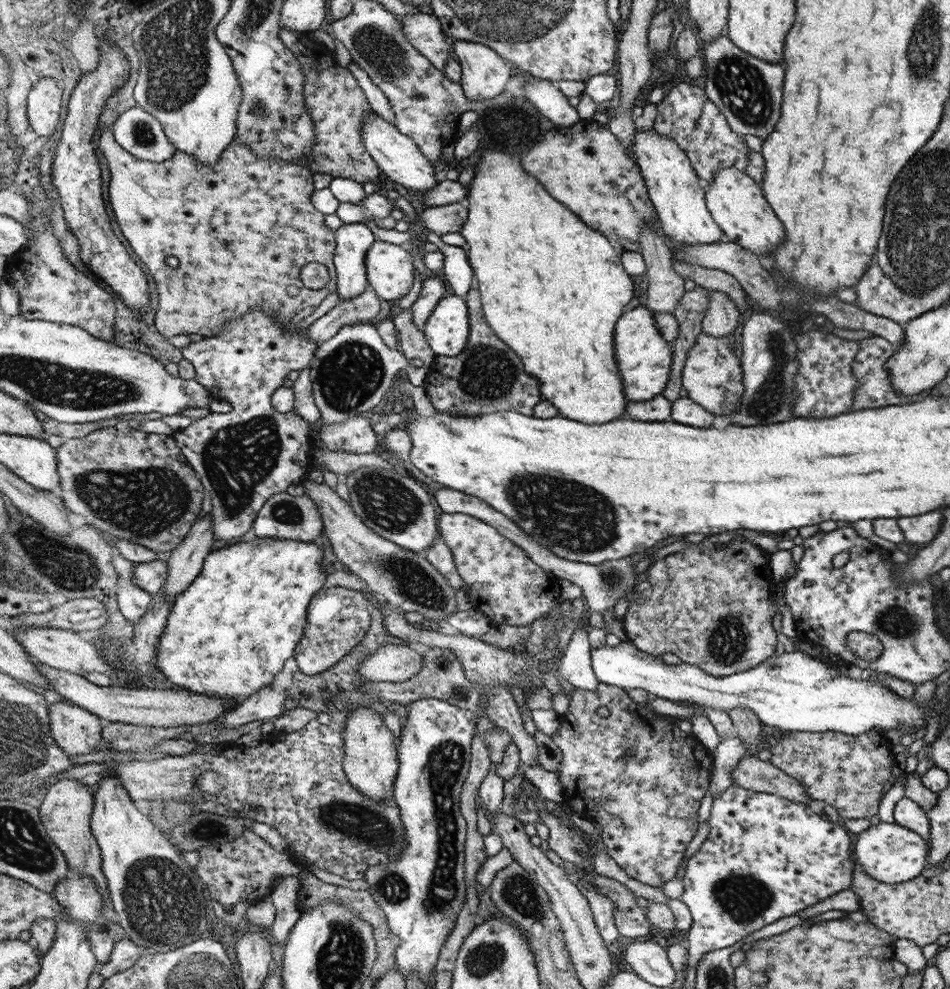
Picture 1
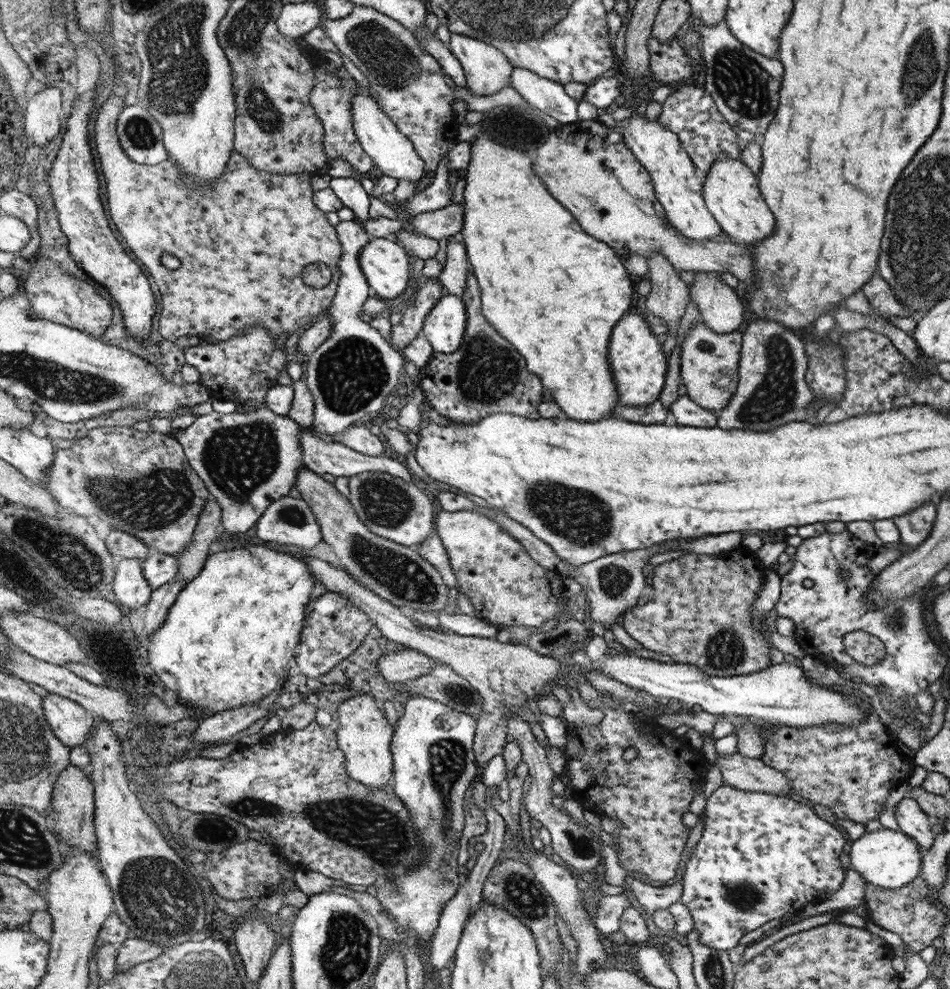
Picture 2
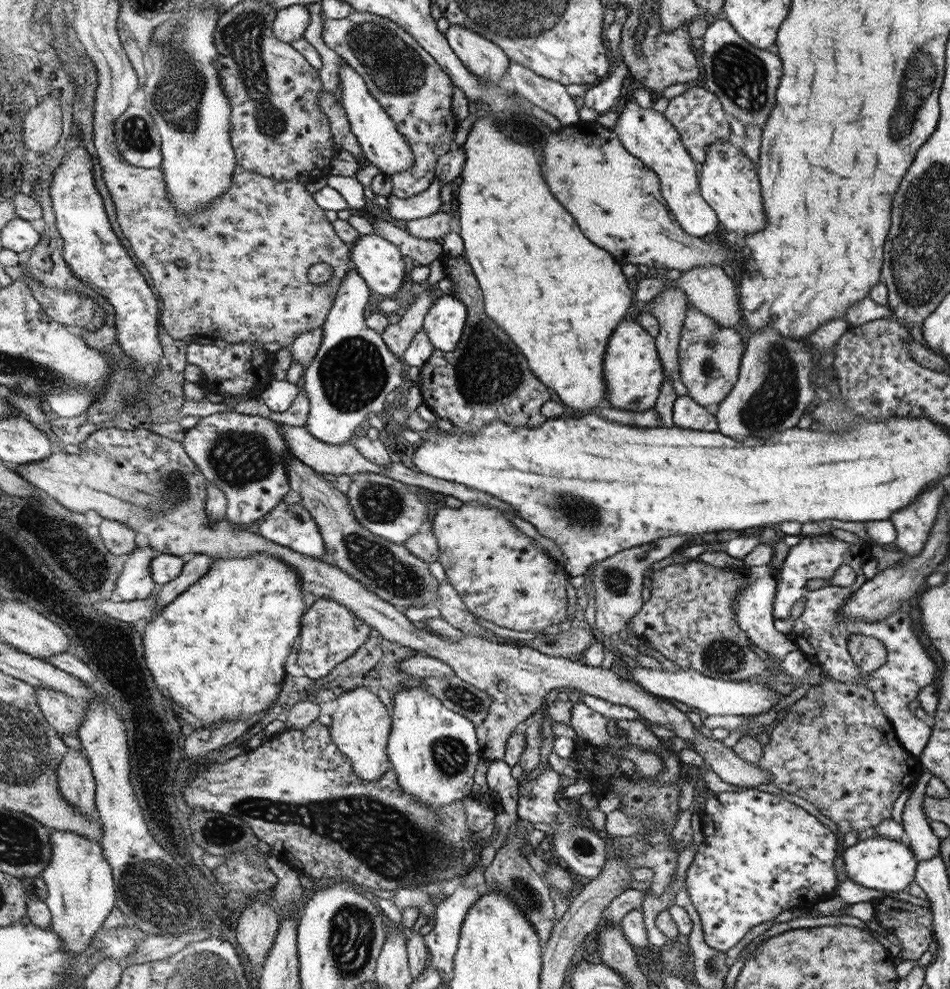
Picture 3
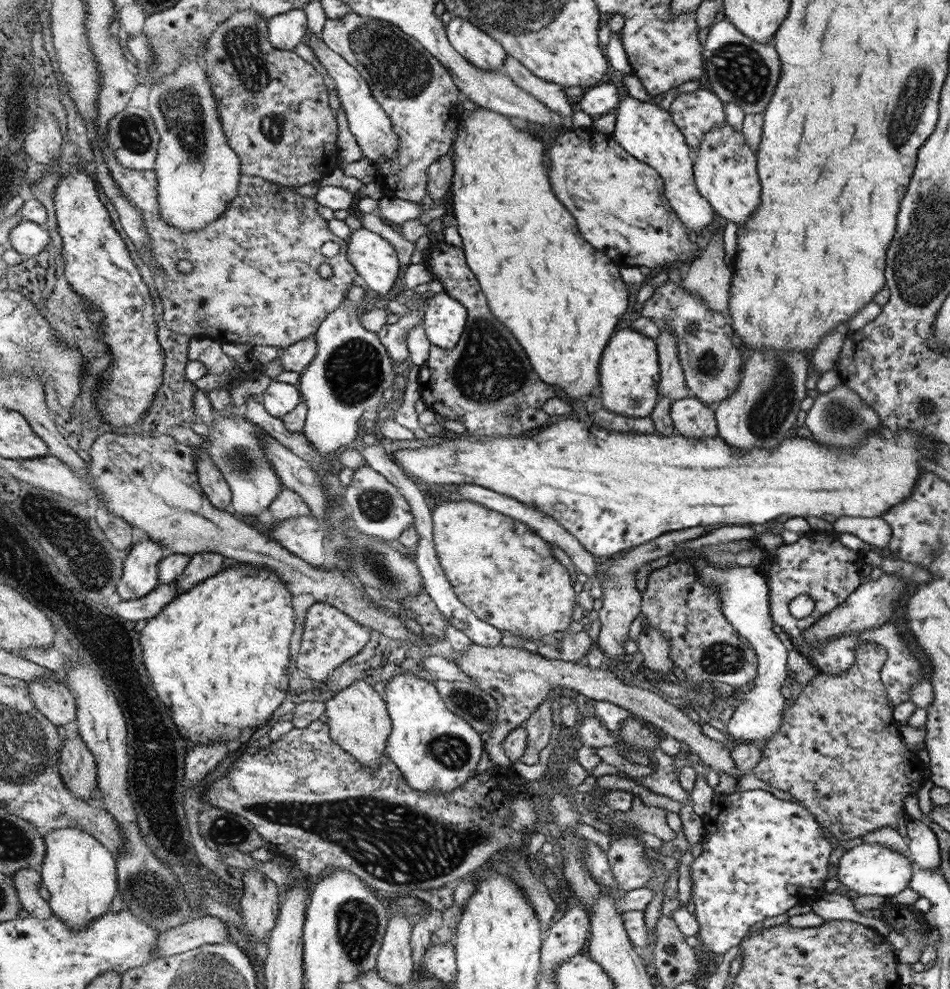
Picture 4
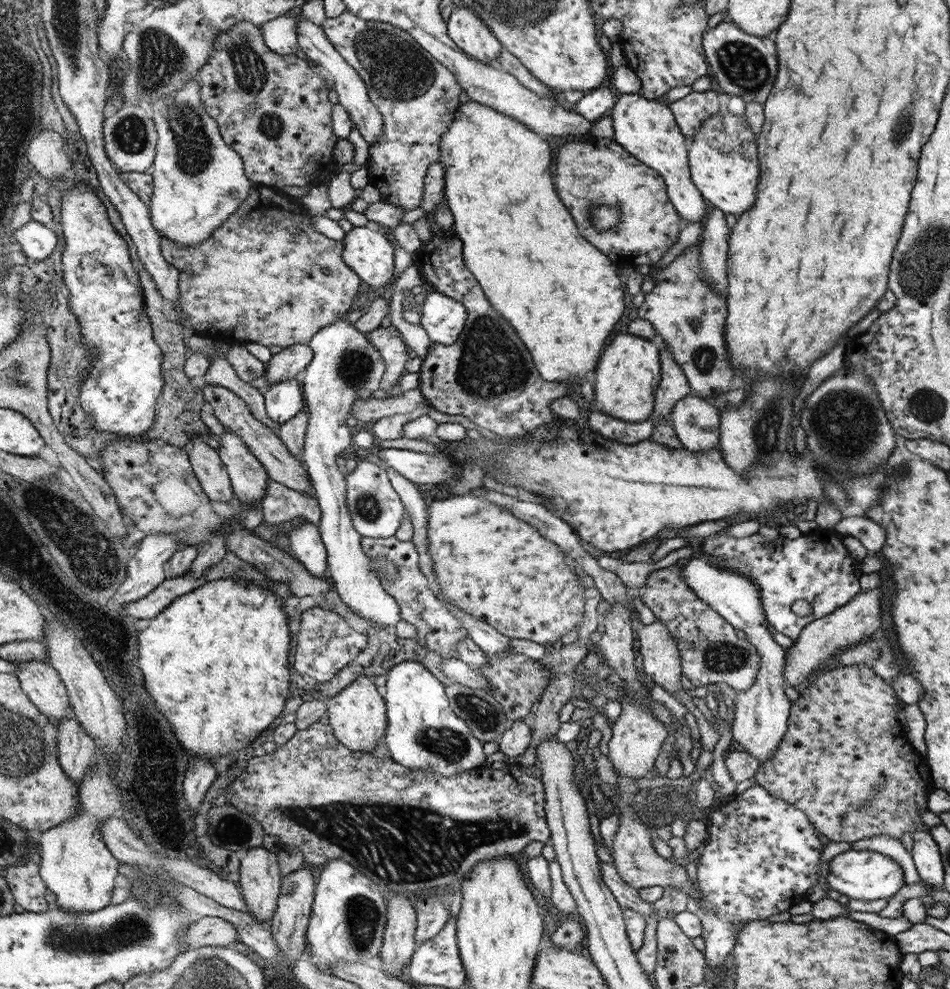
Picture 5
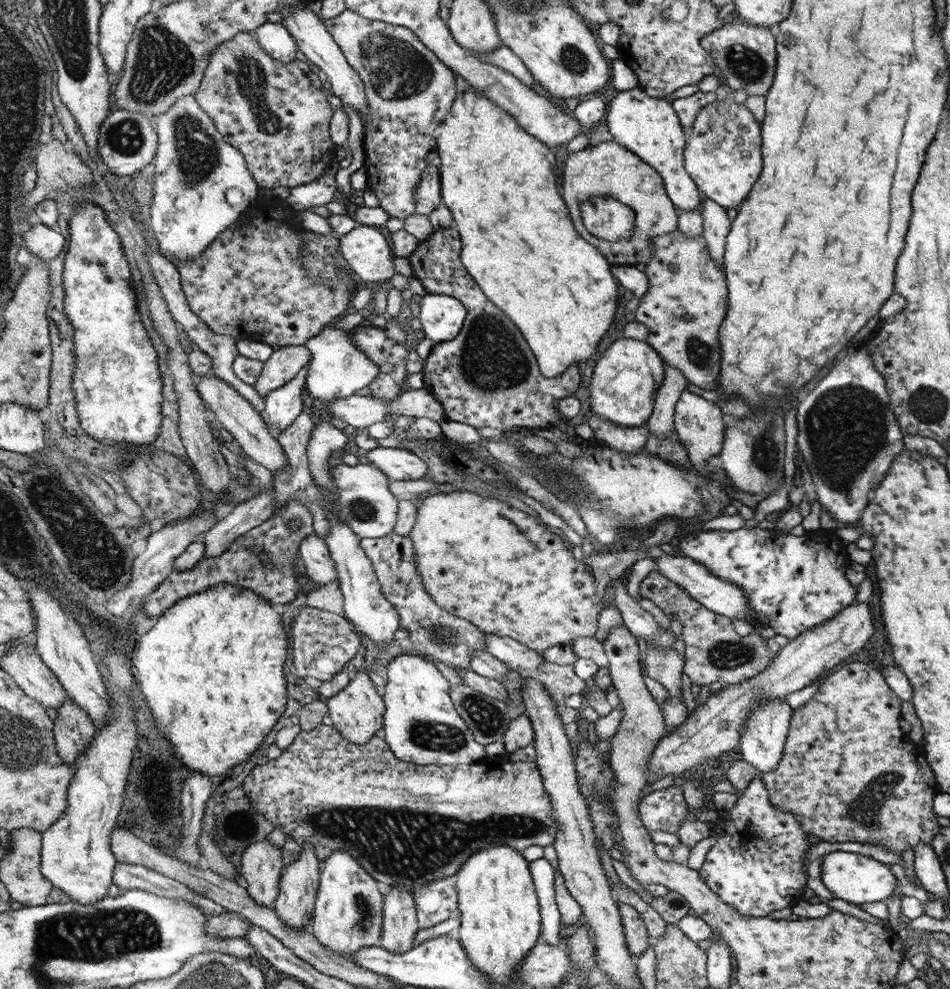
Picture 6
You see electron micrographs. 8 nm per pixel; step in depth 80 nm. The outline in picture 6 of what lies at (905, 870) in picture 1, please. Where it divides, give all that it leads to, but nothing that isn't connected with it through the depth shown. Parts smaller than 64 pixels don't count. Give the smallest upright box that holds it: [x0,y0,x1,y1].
[820,851,899,906]

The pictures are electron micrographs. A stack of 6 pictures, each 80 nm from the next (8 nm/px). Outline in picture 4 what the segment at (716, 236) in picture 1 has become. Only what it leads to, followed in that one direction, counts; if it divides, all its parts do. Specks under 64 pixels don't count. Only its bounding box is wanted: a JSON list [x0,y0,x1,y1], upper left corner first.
[613,98,715,232]

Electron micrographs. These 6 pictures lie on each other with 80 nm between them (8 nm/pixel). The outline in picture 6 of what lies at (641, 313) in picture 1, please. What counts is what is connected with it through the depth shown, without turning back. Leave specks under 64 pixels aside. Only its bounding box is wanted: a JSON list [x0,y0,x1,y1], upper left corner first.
[589,337,665,427]

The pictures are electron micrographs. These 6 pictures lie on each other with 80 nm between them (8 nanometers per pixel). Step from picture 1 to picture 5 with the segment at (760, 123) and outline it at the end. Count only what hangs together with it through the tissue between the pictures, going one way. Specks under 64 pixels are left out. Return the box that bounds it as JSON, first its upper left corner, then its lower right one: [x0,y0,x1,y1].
[704,19,778,103]

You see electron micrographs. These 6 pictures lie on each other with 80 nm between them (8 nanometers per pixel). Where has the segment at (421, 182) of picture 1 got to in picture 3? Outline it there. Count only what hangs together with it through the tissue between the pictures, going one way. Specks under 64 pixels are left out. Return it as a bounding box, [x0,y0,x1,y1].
[338,62,414,176]

